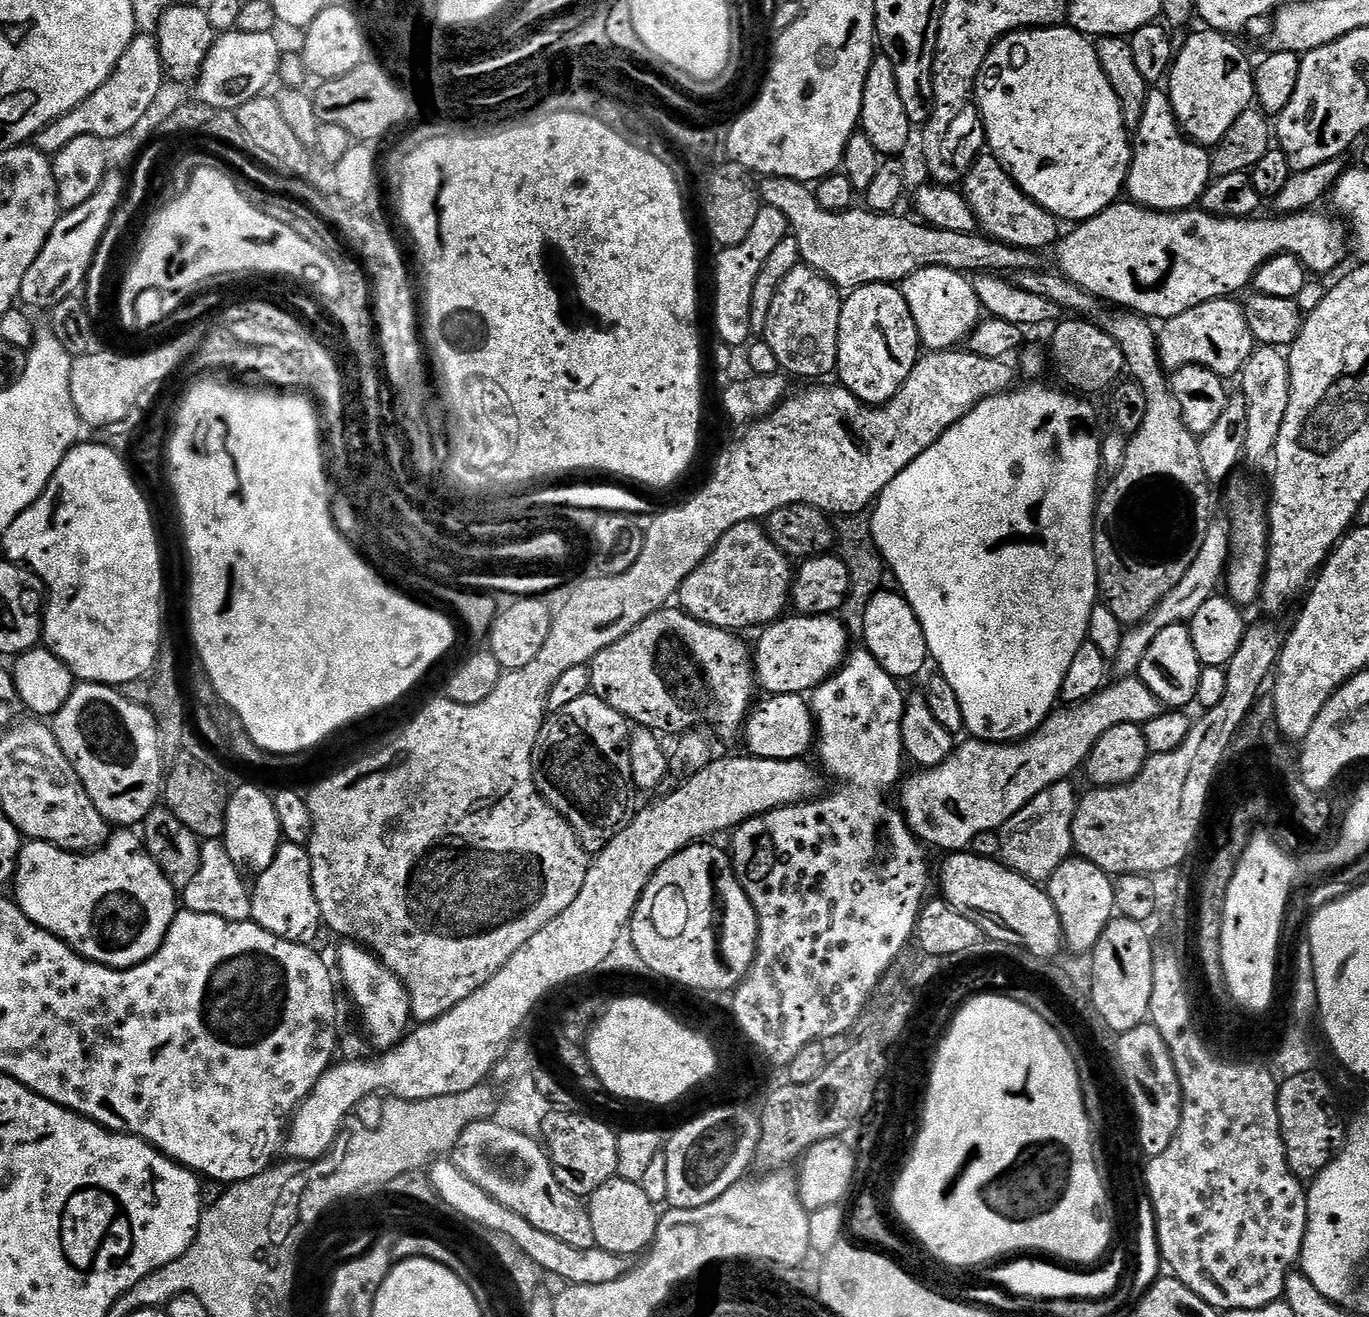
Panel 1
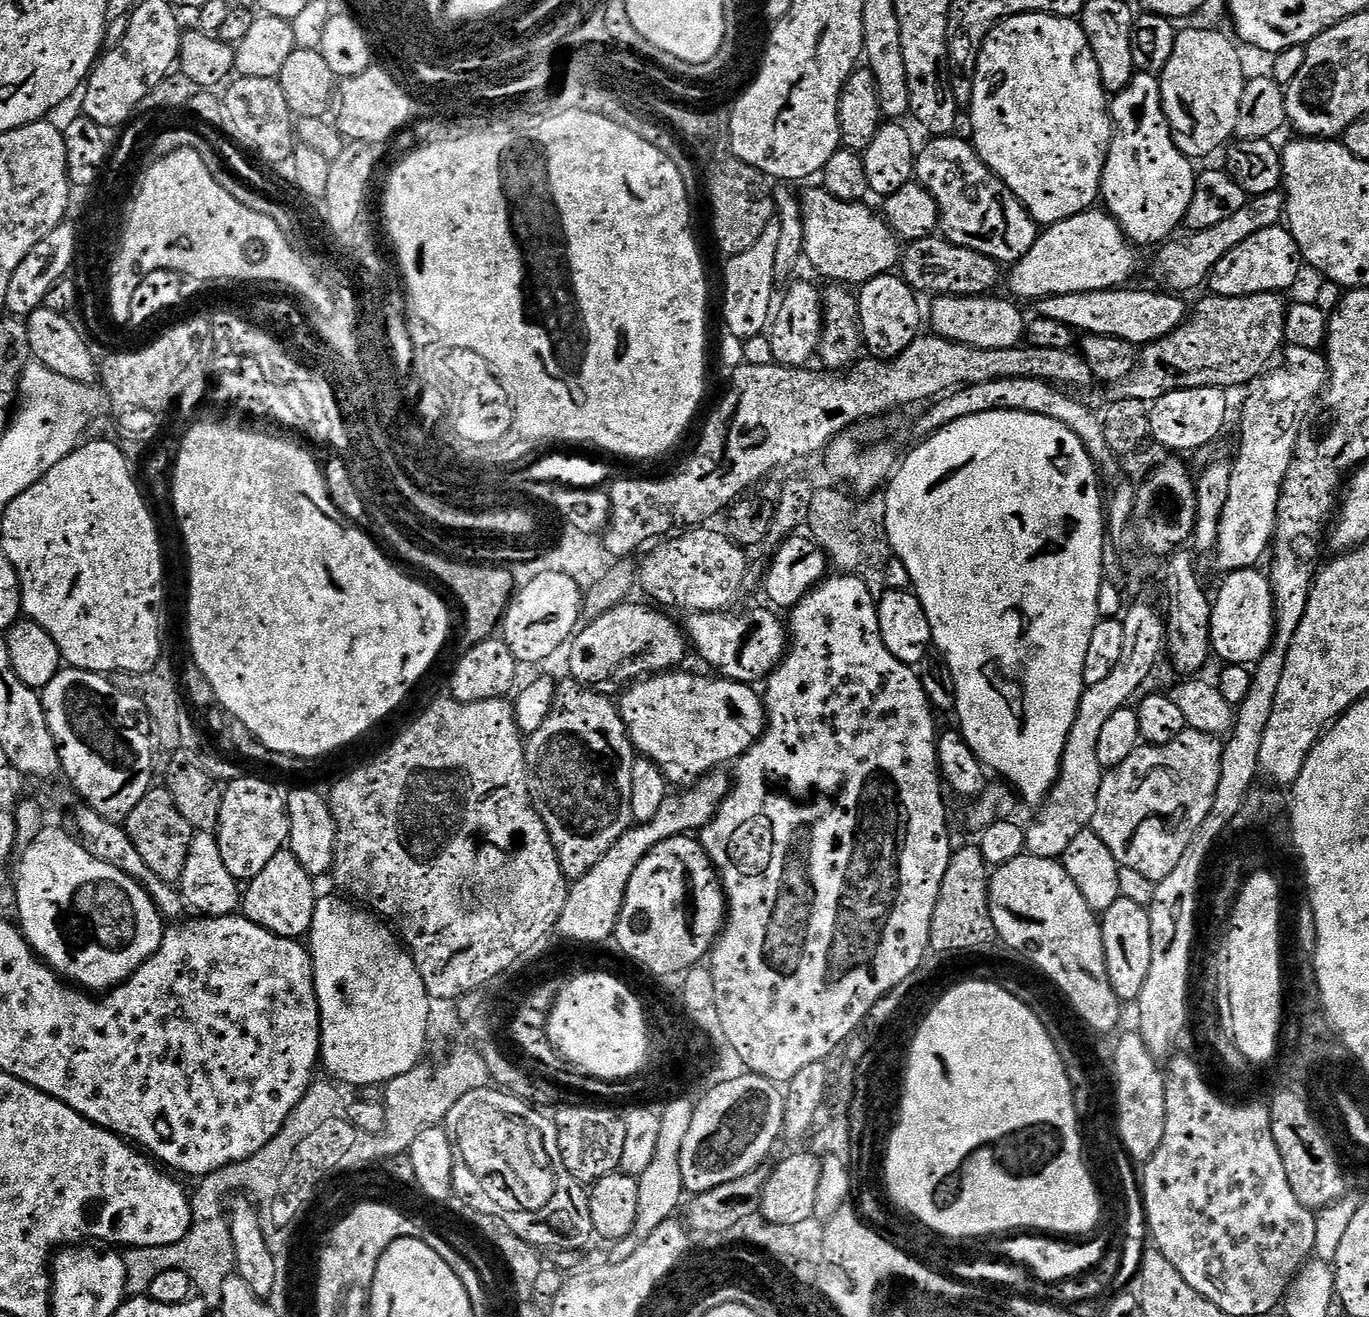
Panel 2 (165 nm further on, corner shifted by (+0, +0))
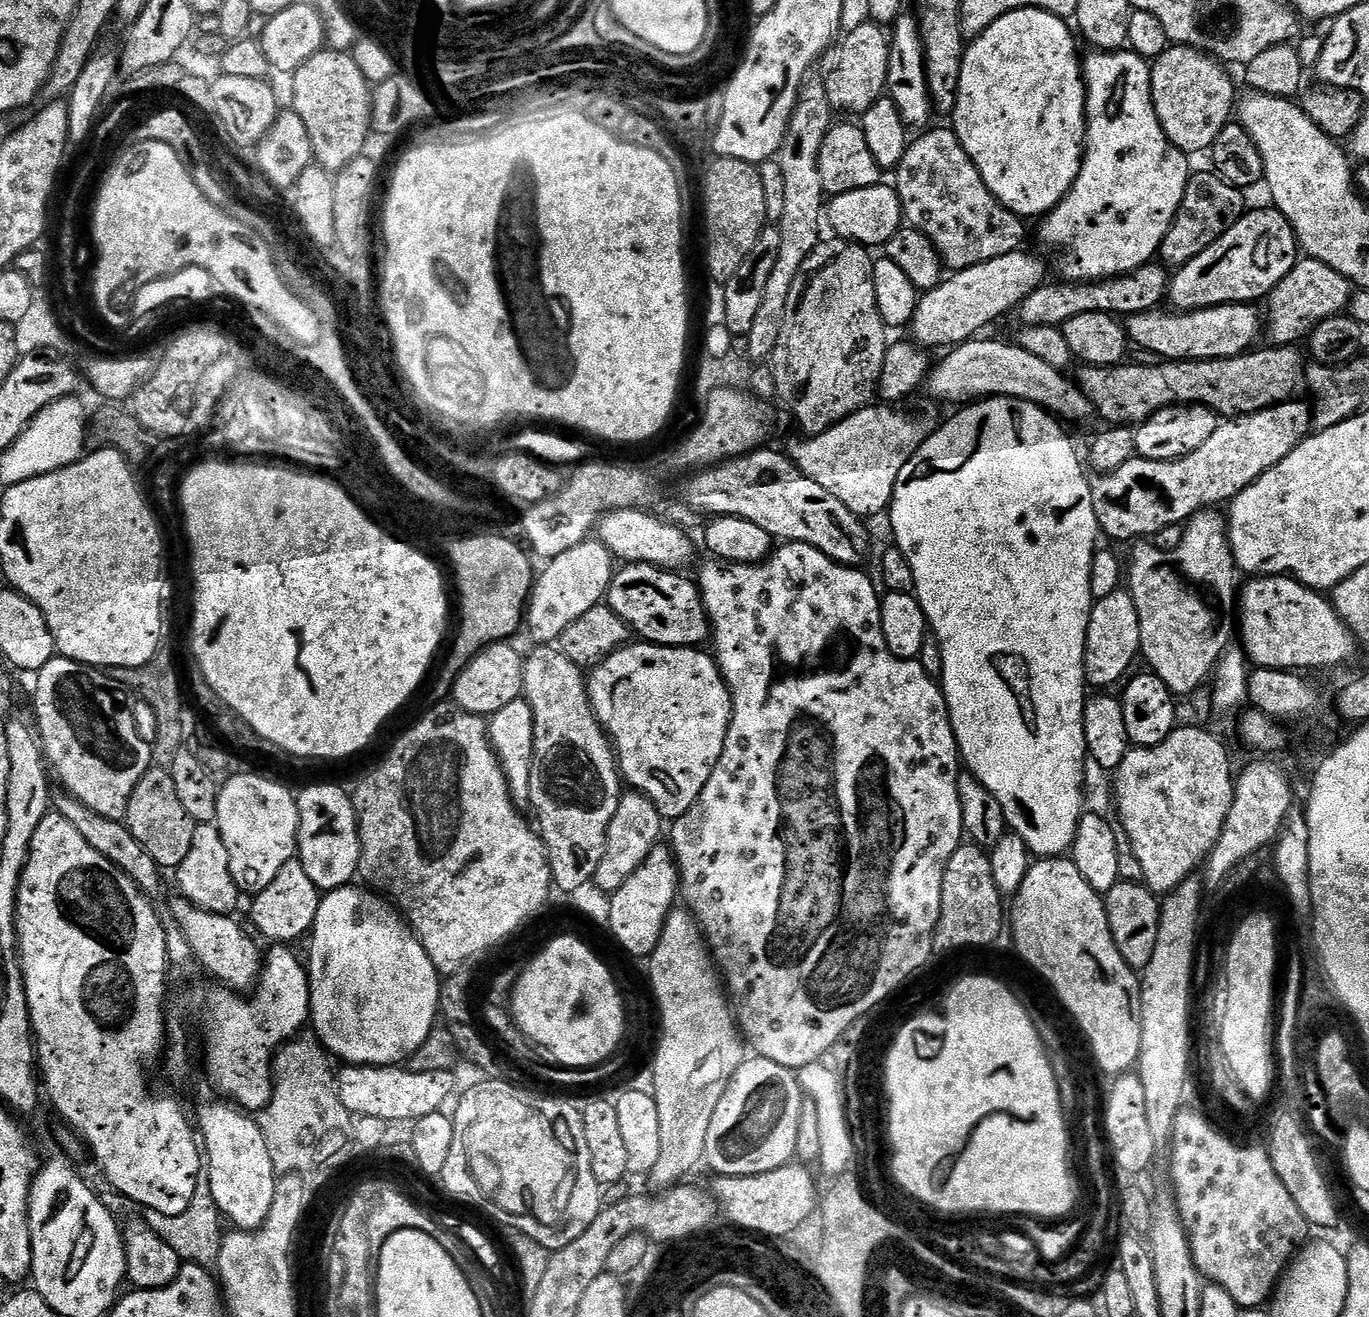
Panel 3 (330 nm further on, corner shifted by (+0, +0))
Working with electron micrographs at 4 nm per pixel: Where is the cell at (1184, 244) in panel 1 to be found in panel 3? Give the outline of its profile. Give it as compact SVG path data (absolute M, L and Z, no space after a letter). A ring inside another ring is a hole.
M1024 251L1002 254L1002 258L953 271L947 278L941 279L937 288L923 293L917 299L916 312L912 315L911 339L928 350L948 350L983 333L980 331L987 324L994 323L1011 308L1012 311L1017 309L1022 301L1046 280L1043 262Z

